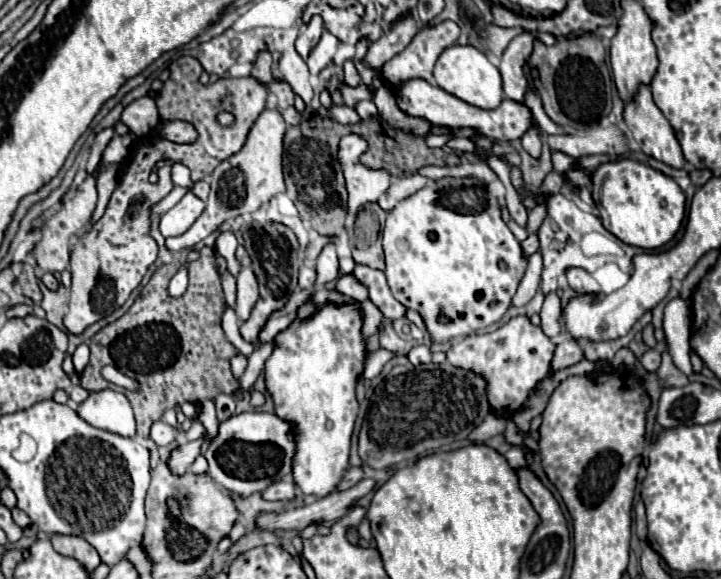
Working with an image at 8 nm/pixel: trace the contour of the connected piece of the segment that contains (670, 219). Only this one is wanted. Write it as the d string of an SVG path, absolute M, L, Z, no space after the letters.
M631 158L599 164L591 174L591 186L603 226L629 246L653 250L667 244L685 216L685 194L675 180Z

